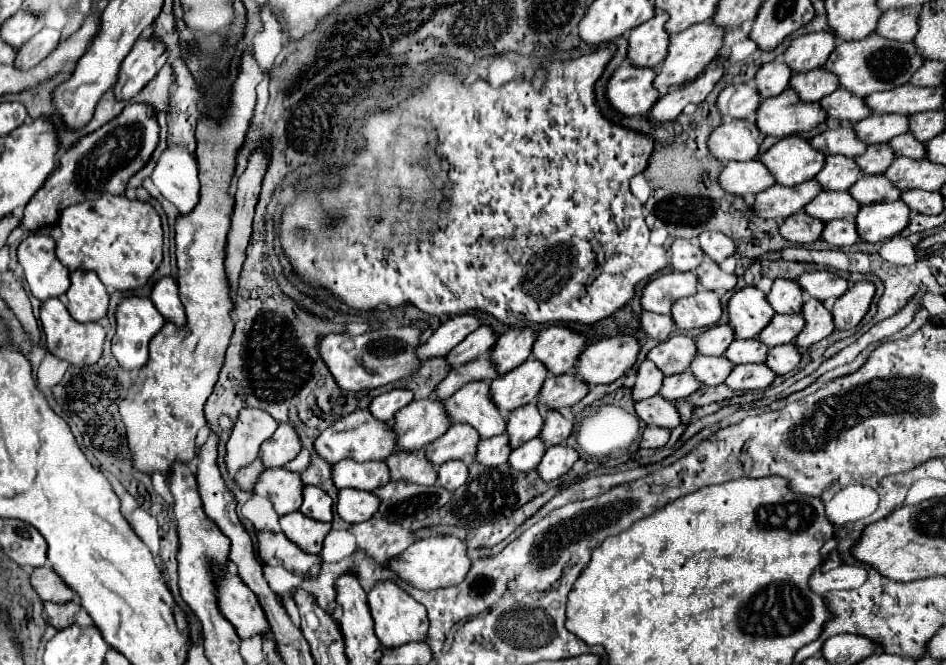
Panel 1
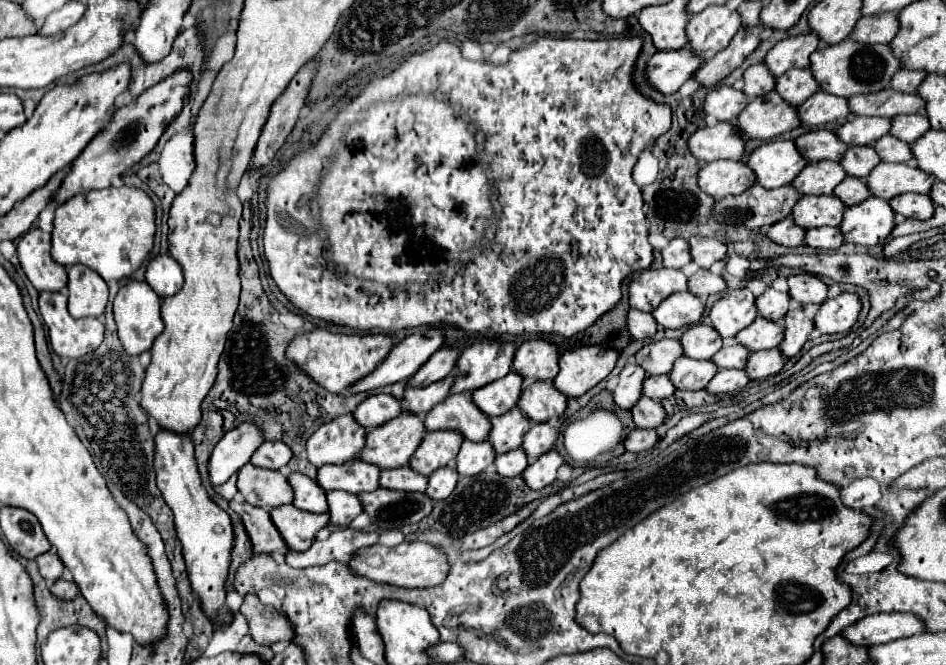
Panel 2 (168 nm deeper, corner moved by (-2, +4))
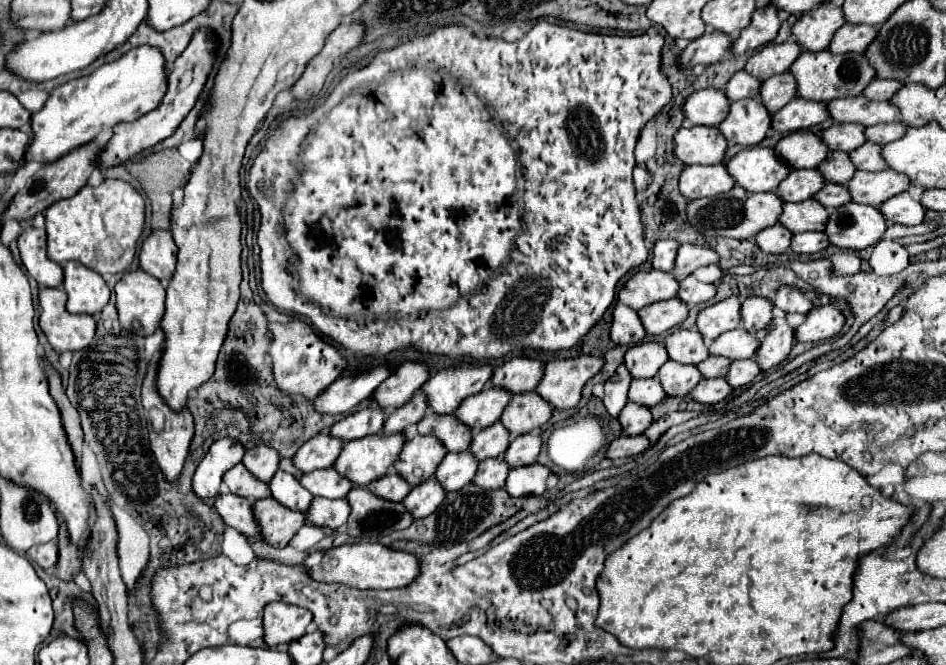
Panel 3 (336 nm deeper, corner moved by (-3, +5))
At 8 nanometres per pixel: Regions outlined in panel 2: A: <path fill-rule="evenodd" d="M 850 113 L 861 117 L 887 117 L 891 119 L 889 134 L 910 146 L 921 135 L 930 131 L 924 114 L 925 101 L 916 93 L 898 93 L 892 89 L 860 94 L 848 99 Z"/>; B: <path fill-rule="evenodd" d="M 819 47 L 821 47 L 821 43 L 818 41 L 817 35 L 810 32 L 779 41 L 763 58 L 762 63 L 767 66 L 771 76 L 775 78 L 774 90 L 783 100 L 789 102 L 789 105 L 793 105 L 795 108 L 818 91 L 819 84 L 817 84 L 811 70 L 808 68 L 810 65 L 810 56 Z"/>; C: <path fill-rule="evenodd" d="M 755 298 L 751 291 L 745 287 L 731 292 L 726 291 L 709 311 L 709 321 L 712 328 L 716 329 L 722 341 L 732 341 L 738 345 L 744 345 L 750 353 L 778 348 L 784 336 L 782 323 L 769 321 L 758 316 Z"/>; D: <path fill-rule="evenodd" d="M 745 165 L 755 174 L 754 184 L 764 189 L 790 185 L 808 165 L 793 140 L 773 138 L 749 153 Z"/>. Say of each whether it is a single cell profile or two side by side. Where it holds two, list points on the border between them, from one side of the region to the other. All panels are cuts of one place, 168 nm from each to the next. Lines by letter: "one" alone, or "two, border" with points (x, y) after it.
A: two, border (923, 114), (919, 112), (900, 114), (891, 119)
B: two, border (807, 68), (793, 67), (775, 78)
C: two, border (758, 316), (744, 328), (731, 340)
D: one

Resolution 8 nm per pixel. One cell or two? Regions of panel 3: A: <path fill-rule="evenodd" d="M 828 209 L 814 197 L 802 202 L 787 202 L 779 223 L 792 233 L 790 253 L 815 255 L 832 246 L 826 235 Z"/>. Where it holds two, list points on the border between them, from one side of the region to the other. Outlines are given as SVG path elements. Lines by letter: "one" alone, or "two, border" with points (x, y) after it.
A: two, border (824, 231), (808, 230), (792, 234)

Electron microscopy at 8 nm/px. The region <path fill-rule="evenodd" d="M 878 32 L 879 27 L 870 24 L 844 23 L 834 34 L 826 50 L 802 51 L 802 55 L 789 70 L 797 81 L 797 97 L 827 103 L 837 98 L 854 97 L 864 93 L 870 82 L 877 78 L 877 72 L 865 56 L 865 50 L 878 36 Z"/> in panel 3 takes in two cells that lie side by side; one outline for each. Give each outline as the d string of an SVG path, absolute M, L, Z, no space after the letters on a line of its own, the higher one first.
M844 23L834 34L827 50L834 54L865 53L878 32L879 27L870 24Z
M827 49L819 52L802 51L789 71L797 81L797 97L824 103L842 97L859 96L877 78L877 72L865 53L834 54Z

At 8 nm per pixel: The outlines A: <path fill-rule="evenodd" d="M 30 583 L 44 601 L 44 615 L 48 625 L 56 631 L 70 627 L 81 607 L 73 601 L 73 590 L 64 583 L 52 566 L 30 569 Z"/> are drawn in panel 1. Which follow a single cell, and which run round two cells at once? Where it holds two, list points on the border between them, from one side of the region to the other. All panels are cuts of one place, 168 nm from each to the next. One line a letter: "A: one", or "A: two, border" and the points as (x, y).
A: two, border (72, 601), (62, 603), (44, 602)

